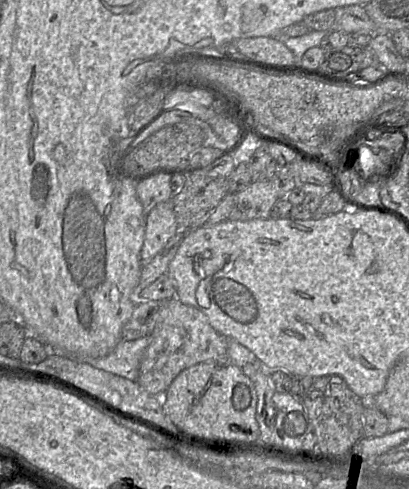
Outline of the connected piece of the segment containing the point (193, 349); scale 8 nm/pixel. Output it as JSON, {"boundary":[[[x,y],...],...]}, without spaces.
{"boundary":[[[176,297],[160,302],[162,304],[158,321],[150,334],[150,343],[140,362],[136,381],[144,390],[154,396],[162,396],[174,378],[186,368],[206,361],[228,361],[228,338],[218,333],[201,311],[193,306],[183,304]]]}

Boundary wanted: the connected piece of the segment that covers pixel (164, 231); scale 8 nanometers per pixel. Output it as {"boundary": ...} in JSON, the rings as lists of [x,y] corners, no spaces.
{"boundary":[[[171,202],[155,205],[146,215],[146,228],[140,252],[142,266],[151,261],[178,232],[178,223]]]}

